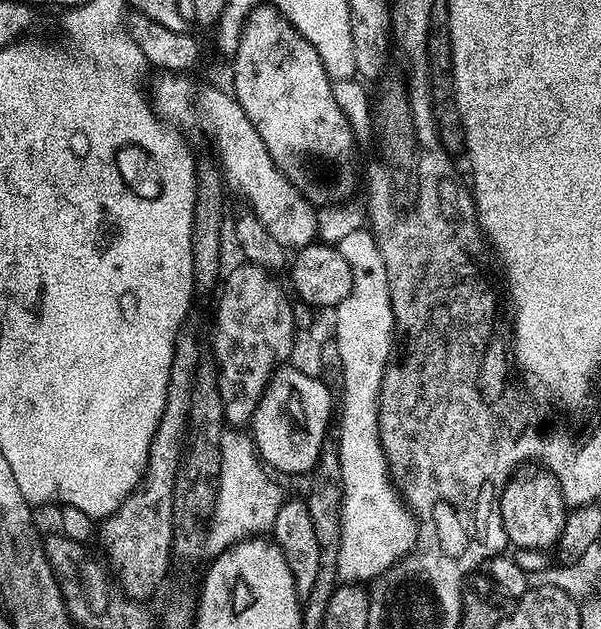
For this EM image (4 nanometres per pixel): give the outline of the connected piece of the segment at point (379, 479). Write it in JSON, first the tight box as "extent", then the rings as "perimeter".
{"extent":[336,228,418,584],"perimeter":[[[354,228],[347,236],[343,237],[338,245],[339,257],[346,260],[346,264],[350,264],[350,272],[352,273],[352,287],[346,296],[346,300],[342,300],[337,304],[336,308],[336,343],[338,344],[338,352],[340,359],[344,365],[344,373],[342,375],[342,391],[344,395],[339,395],[338,398],[338,422],[340,418],[340,431],[338,437],[340,439],[340,459],[342,460],[342,484],[344,485],[344,540],[338,552],[338,564],[336,565],[336,576],[341,583],[344,584],[368,584],[380,577],[381,574],[396,565],[401,558],[408,557],[409,554],[415,551],[418,545],[418,523],[416,515],[406,505],[401,493],[392,484],[392,479],[388,473],[388,461],[384,455],[384,449],[380,443],[380,425],[378,424],[378,412],[380,411],[380,389],[382,388],[382,380],[384,379],[384,370],[388,367],[388,357],[391,356],[394,349],[393,345],[393,330],[395,328],[394,312],[391,310],[390,302],[390,285],[387,283],[386,265],[382,260],[381,253],[378,252],[378,247],[374,242],[374,236],[371,229]]]}

